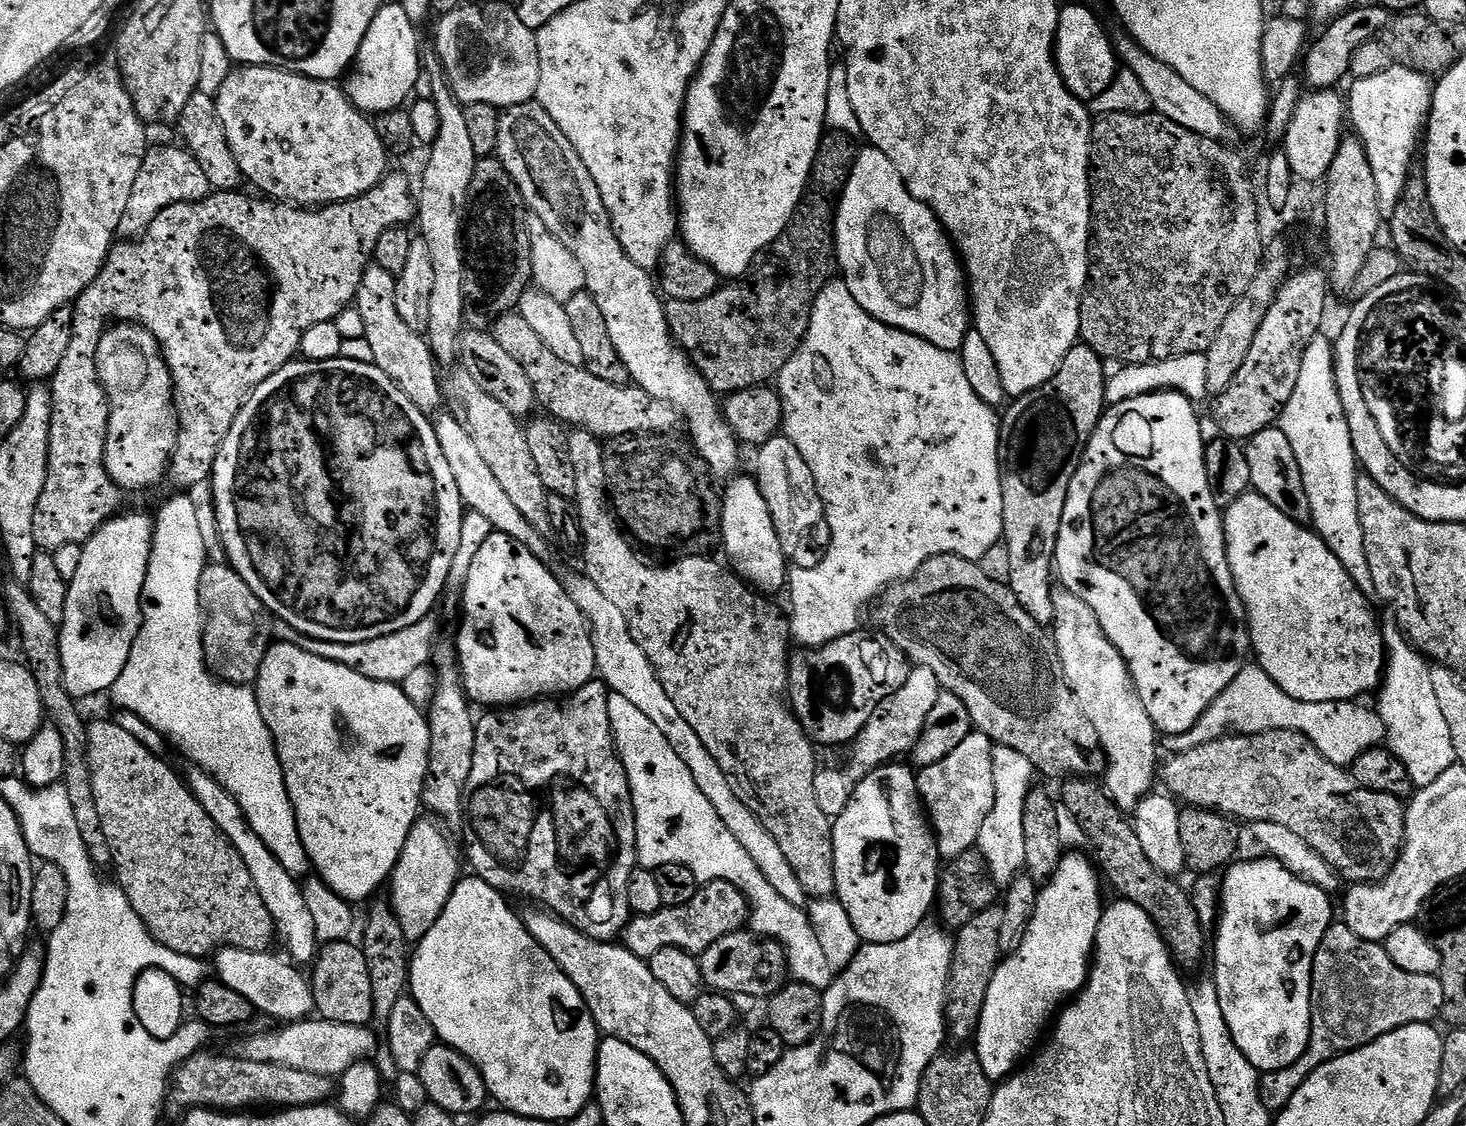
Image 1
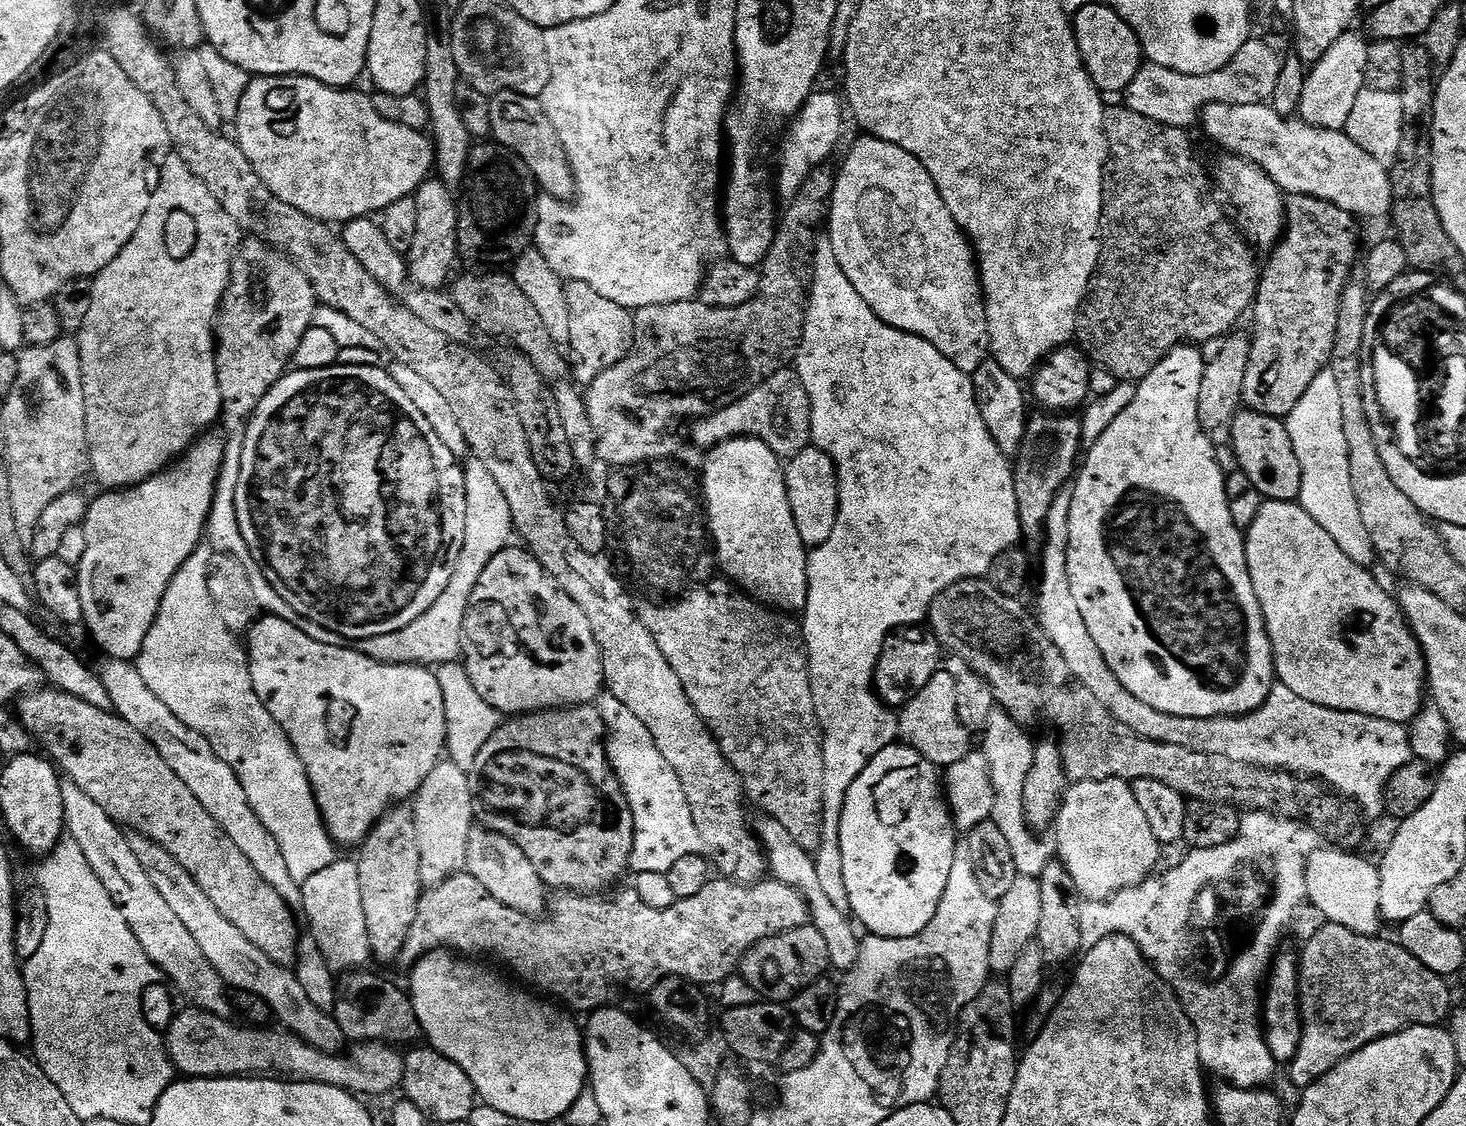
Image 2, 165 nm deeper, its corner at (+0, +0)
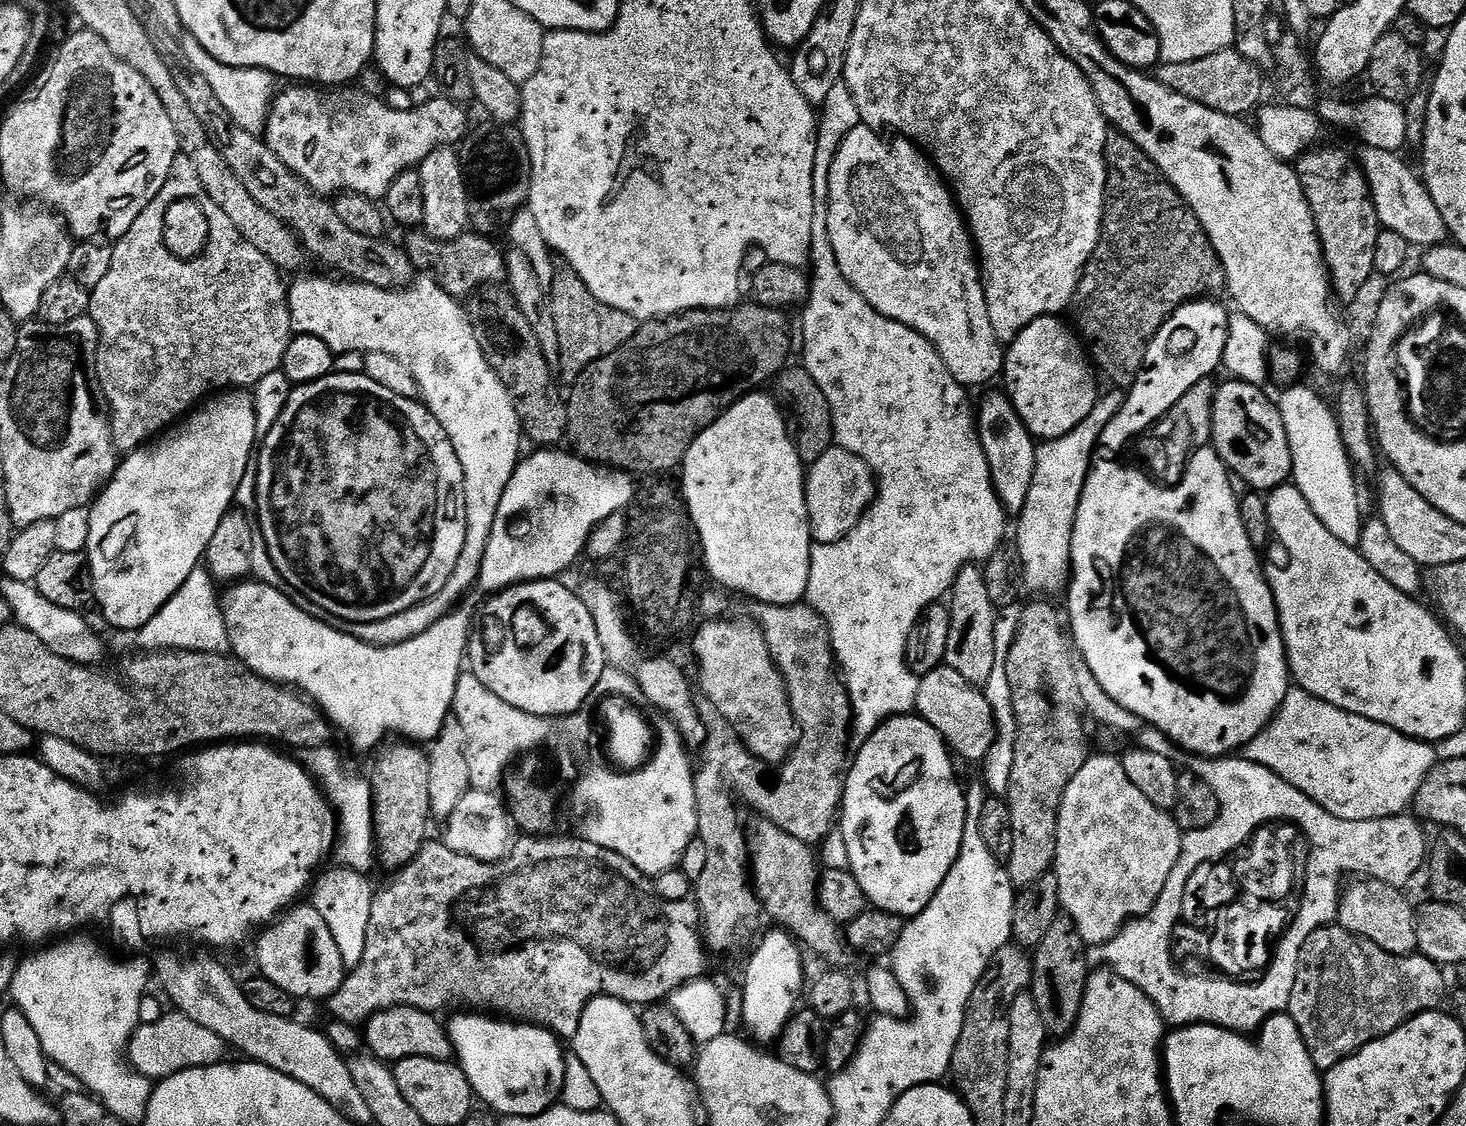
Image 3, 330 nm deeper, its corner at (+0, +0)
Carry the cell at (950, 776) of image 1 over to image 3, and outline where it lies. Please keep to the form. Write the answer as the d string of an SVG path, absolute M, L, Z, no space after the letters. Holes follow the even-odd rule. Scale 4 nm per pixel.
M947 666L927 673L920 681L915 711L938 734L944 736L949 749L964 760L983 761L996 740L996 715L983 691L958 672ZM960 755L960 756L959 756Z

